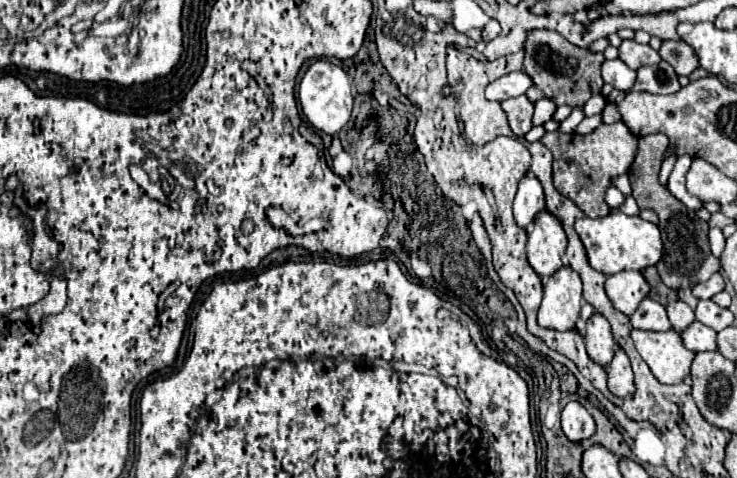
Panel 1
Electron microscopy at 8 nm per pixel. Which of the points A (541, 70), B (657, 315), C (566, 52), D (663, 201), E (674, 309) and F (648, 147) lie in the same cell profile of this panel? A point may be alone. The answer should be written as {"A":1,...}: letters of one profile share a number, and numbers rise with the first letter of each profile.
{"A":1,"B":2,"C":1,"D":3,"E":4,"F":3}

